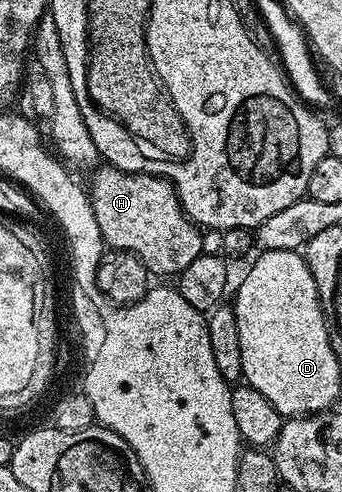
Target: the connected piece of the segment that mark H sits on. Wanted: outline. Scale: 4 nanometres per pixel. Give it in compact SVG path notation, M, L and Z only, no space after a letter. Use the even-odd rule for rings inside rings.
M101 163L92 174L90 199L94 218L98 218L101 238L109 249L136 255L153 277L175 277L202 255L201 229L184 215L175 188L164 177L123 172L106 163Z

